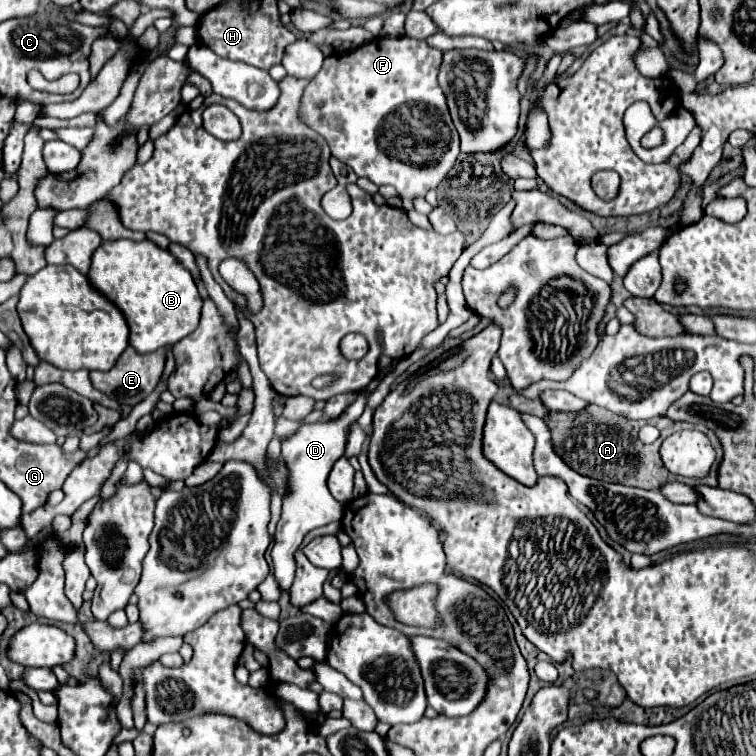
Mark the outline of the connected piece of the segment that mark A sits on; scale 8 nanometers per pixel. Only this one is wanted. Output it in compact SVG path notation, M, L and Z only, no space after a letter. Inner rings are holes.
M588 406L588 410L582 412L550 412L544 422L550 426L552 430L552 440L554 440L554 450L556 454L576 472L596 478L596 480L604 480L604 482L618 482L624 486L636 486L636 488L644 488L644 490L658 490L662 484L680 480L686 482L690 486L700 486L700 484L708 484L708 486L718 486L718 478L716 478L716 466L712 468L710 476L706 478L678 478L676 474L668 472L666 466L660 462L660 444L664 442L664 438L668 434L674 434L678 430L684 428L694 428L700 430L704 434L710 436L710 440L714 442L716 450L720 452L720 444L716 434L700 424L684 424L684 422L674 422L670 418L654 418L650 420L650 424L654 424L656 428L660 428L660 438L646 446L638 440L638 430L648 424L644 420L628 420L622 418L618 414L608 412L606 408L600 406Z

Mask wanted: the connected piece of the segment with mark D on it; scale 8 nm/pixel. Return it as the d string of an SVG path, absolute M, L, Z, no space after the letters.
M360 394L354 404L350 404L338 418L322 420L316 424L302 424L300 430L282 442L282 458L290 470L288 480L288 496L282 502L282 518L276 528L274 536L274 548L272 548L272 560L274 560L274 576L282 592L290 592L290 586L294 582L294 552L302 544L304 536L320 526L326 526L330 522L338 522L342 518L342 506L332 498L326 486L326 478L334 466L334 462L344 456L348 432L352 424L360 418L366 406L366 394Z

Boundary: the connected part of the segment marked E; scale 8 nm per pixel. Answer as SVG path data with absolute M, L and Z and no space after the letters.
M128 346L112 370L90 372L90 380L92 380L94 388L104 392L106 396L118 400L126 408L134 408L138 402L142 402L146 396L150 396L150 392L156 388L156 384L162 376L164 364L166 364L166 350L156 350L156 354L138 354L136 350L132 350L132 346Z

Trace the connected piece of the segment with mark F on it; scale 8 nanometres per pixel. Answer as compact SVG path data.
M408 36L374 38L350 52L326 56L322 70L304 88L300 120L316 130L328 142L332 156L348 164L356 176L364 176L376 186L394 186L404 198L404 210L410 210L412 196L424 196L428 190L434 190L460 154L460 138L450 120L446 96L438 86L440 64L440 50Z

